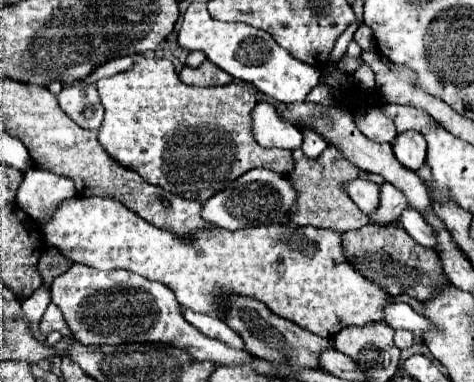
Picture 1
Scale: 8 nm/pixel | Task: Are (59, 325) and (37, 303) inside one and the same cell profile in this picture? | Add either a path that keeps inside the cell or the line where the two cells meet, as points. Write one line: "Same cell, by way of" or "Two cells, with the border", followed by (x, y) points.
Two cells, with the border (38, 325), (41, 322), (41, 319), (43, 318), (43, 315), (45, 314), (45, 311), (47, 310), (49, 303), (51, 302)

